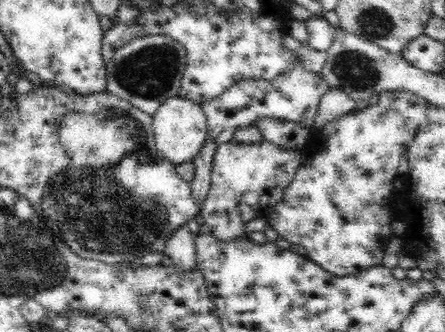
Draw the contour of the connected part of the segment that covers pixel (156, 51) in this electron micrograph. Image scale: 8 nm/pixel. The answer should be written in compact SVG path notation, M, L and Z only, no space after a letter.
M167 36L137 38L119 48L107 66L108 92L152 115L165 100L177 96L185 74L185 49Z

